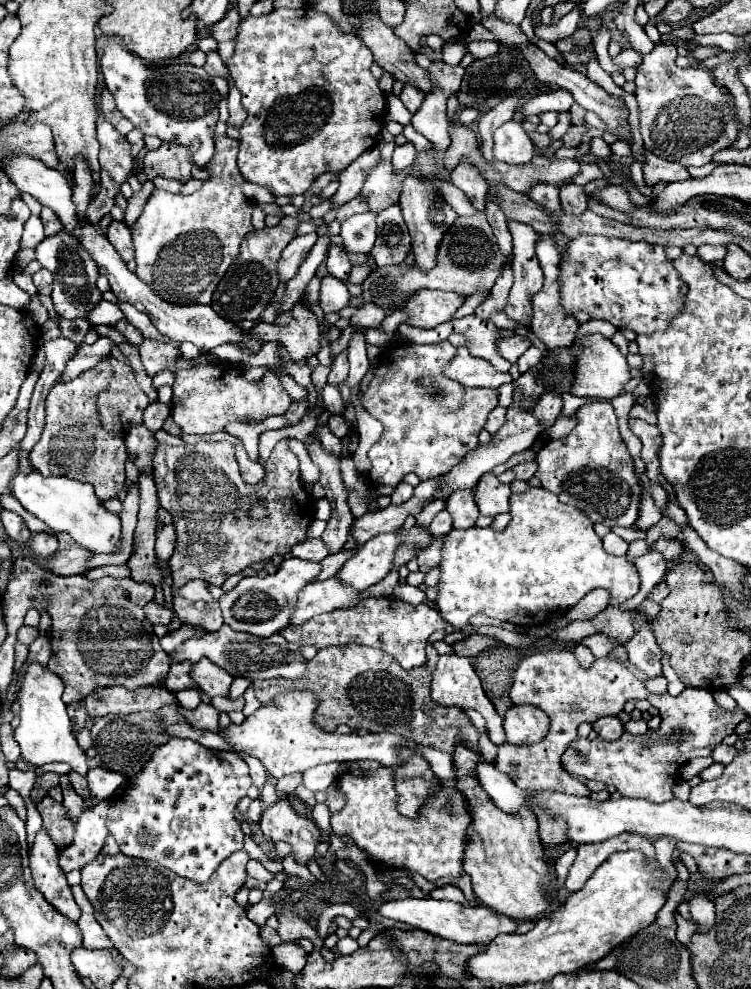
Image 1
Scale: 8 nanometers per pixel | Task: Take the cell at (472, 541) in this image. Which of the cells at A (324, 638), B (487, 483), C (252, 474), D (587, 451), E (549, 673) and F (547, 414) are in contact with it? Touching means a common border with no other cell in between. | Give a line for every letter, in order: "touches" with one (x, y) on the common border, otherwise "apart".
A: touches (444, 619)
B: touches (508, 502)
C: apart
D: touches (568, 504)
E: apart
F: apart

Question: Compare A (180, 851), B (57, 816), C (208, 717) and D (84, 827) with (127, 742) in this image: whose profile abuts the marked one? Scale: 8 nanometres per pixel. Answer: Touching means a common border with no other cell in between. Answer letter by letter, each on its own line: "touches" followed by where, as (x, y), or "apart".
A: touches (148, 761)
B: apart
C: touches (185, 717)
D: apart

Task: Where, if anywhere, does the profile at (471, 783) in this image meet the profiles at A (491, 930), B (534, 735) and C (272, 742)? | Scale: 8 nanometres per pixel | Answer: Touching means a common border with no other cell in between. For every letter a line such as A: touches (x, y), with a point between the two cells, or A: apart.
A: touches (497, 912)
B: apart
C: touches (455, 768)

